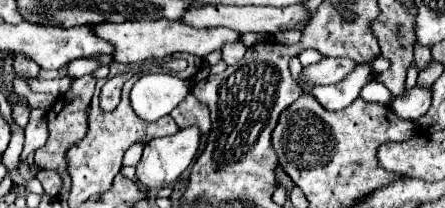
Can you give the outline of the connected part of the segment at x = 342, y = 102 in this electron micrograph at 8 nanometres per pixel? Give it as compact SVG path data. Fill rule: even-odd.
M373 59L359 63L357 69L353 73L349 73L349 77L345 81L339 81L337 85L327 85L327 87L313 87L313 89L303 89L307 93L311 93L325 109L337 111L347 107L349 103L353 103L353 99L359 97L363 85L371 83L375 79L375 71L371 67Z

